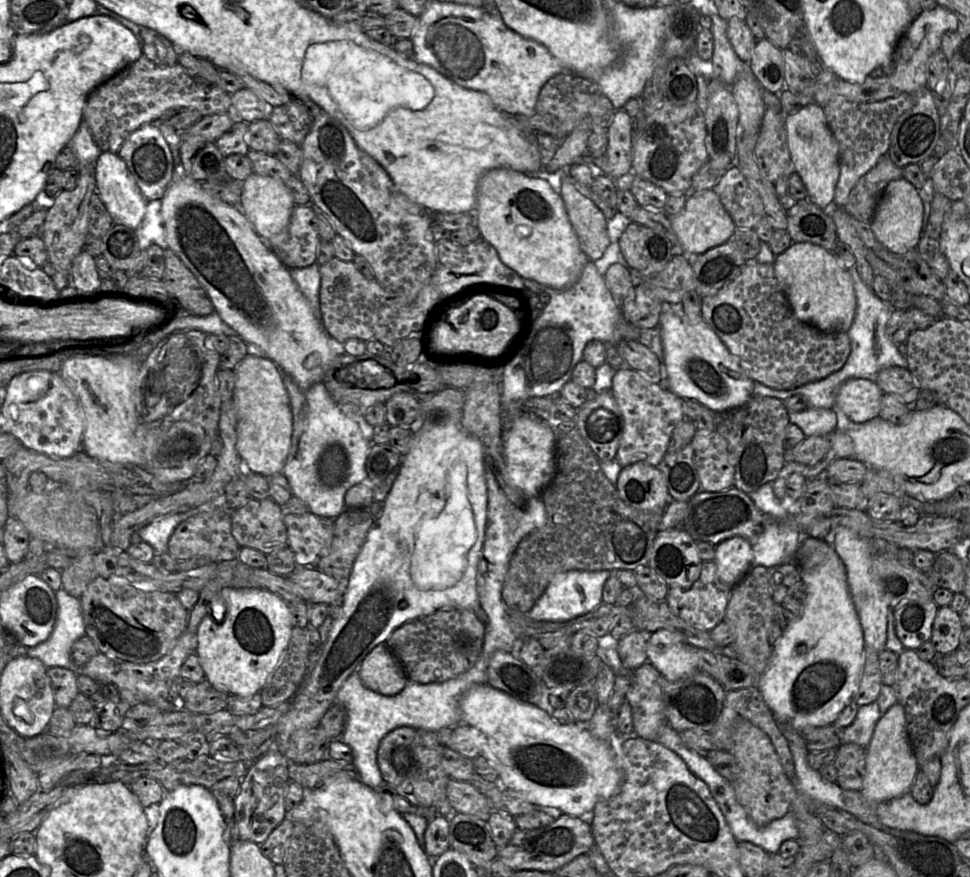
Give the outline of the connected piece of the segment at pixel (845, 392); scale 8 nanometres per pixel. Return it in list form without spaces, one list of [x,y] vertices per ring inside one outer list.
[[[851,379],[839,389],[836,406],[854,423],[866,423],[880,416],[884,393],[873,380]]]

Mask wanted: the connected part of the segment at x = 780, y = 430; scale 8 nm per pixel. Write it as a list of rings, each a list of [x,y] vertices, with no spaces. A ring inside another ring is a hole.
[[[753,395],[741,406],[715,412],[714,423],[715,430],[727,440],[728,450],[734,458],[734,487],[749,494],[785,472],[785,437],[791,422],[783,401]]]

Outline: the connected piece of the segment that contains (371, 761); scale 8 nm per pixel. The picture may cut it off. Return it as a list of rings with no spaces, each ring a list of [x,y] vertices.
[[[483,660],[477,662],[465,673],[443,682],[421,684],[408,681],[404,689],[396,695],[385,696],[367,688],[359,676],[353,672],[343,683],[336,696],[336,704],[346,710],[346,724],[340,736],[353,751],[352,763],[359,773],[359,780],[374,788],[385,783],[377,763],[377,751],[381,740],[392,730],[408,726],[425,731],[437,732],[442,728],[453,728],[462,722],[460,702],[471,687],[481,684],[473,680],[481,673]]]

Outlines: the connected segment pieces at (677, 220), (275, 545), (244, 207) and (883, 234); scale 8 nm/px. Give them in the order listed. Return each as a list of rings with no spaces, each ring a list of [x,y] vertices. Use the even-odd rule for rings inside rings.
[[[707,189],[688,196],[683,210],[669,216],[672,228],[676,233],[684,252],[689,256],[697,256],[709,249],[721,245],[732,238],[736,226],[722,205],[714,189]]]
[[[250,498],[231,512],[231,529],[240,547],[257,549],[268,555],[287,547],[284,509],[273,499]]]
[[[253,172],[242,182],[239,207],[268,241],[288,226],[295,202],[281,180]]]
[[[906,179],[891,181],[885,188],[870,225],[877,240],[895,254],[917,248],[921,239],[924,203],[918,190]]]

